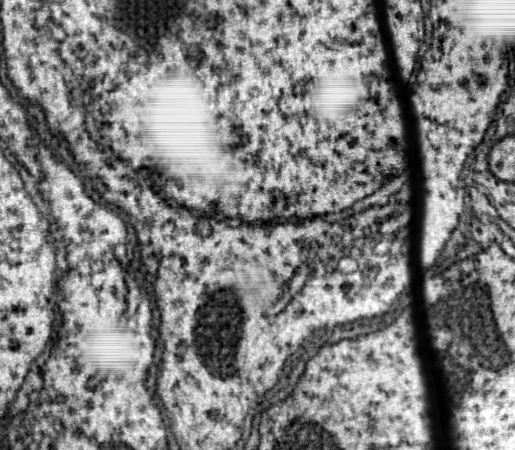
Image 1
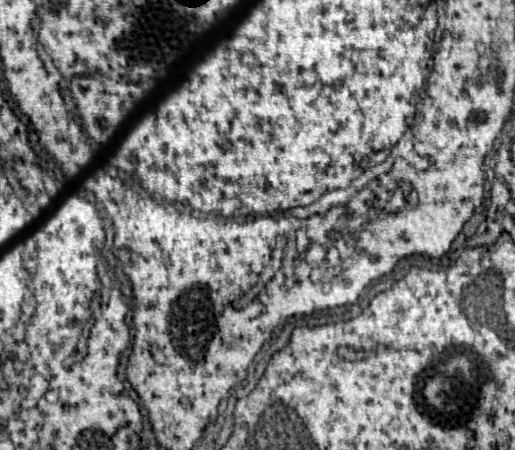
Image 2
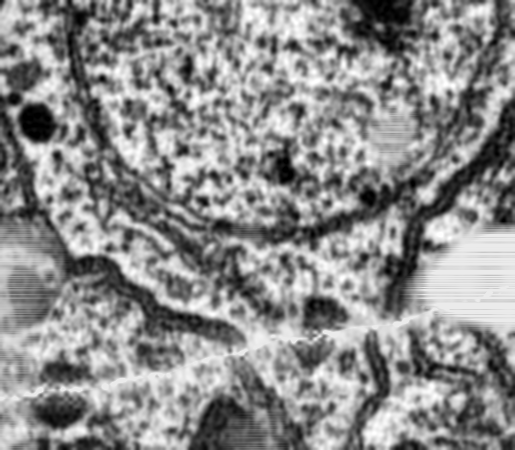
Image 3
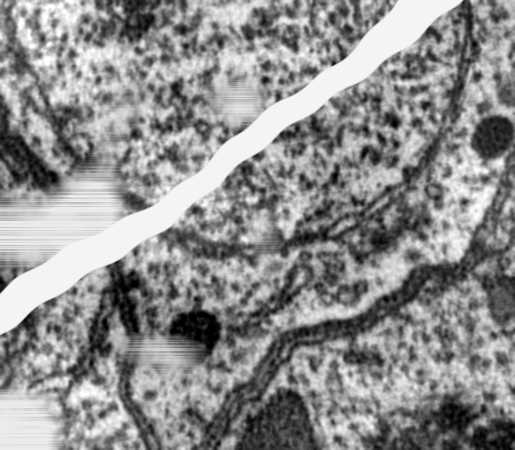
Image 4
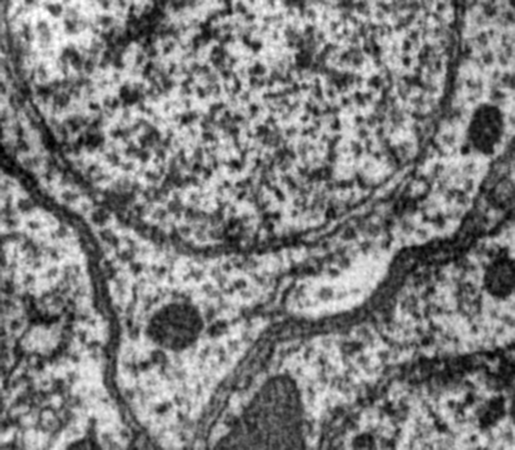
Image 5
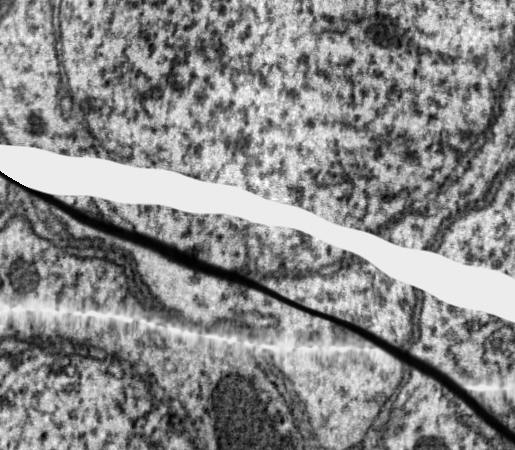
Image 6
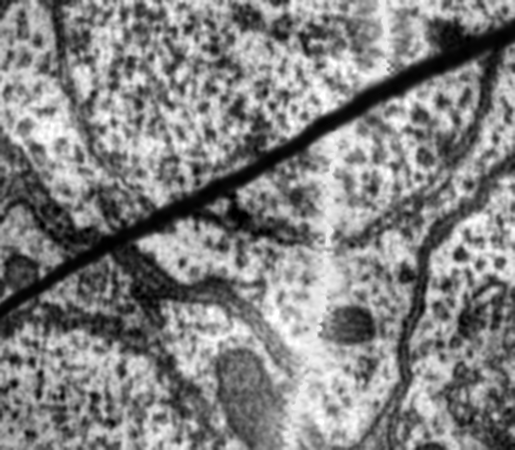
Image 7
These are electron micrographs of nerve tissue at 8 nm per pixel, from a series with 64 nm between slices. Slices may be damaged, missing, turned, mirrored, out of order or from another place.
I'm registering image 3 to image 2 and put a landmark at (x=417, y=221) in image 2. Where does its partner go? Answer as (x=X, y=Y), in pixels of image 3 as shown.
(x=97, y=228)

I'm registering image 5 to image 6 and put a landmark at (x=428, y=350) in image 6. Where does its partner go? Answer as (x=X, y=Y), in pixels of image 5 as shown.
(x=81, y=321)

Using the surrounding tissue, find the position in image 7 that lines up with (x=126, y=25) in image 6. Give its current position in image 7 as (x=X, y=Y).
(x=126, y=19)

